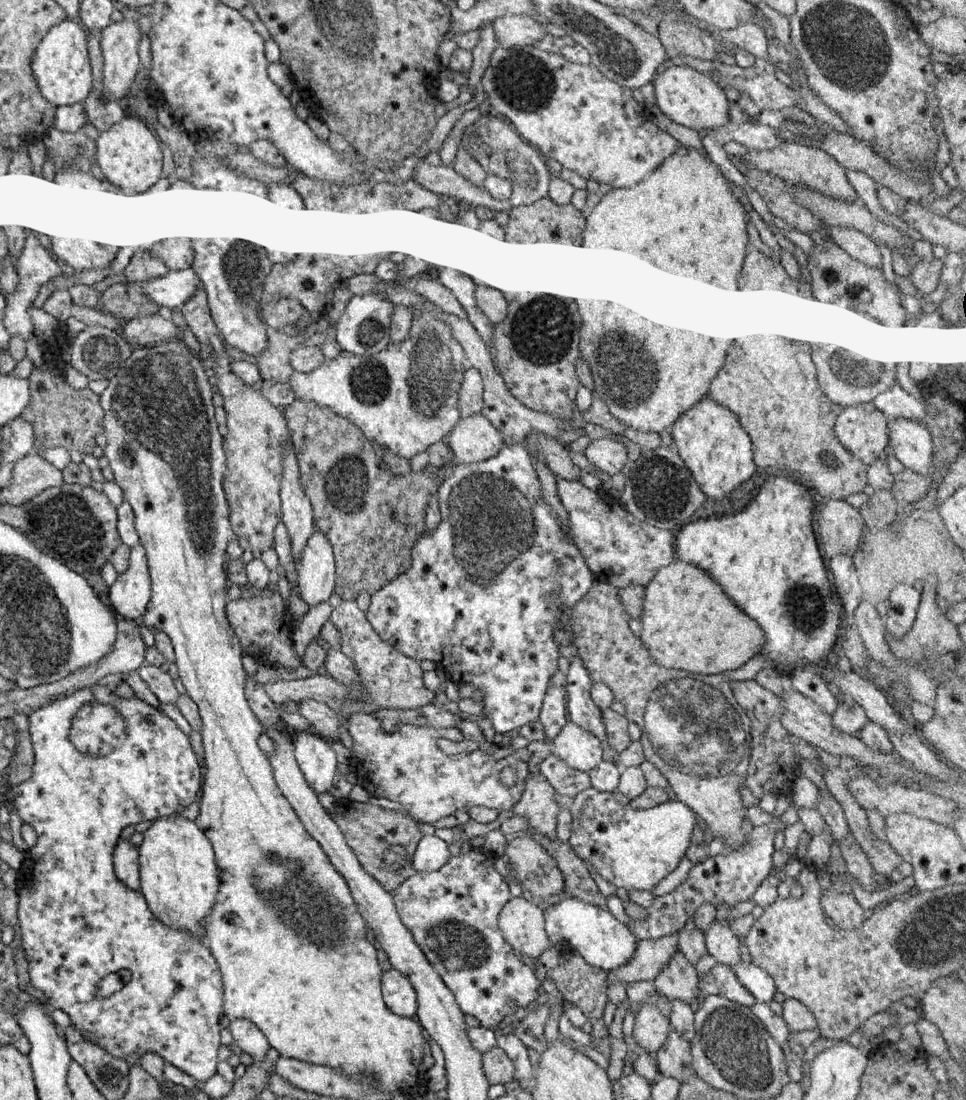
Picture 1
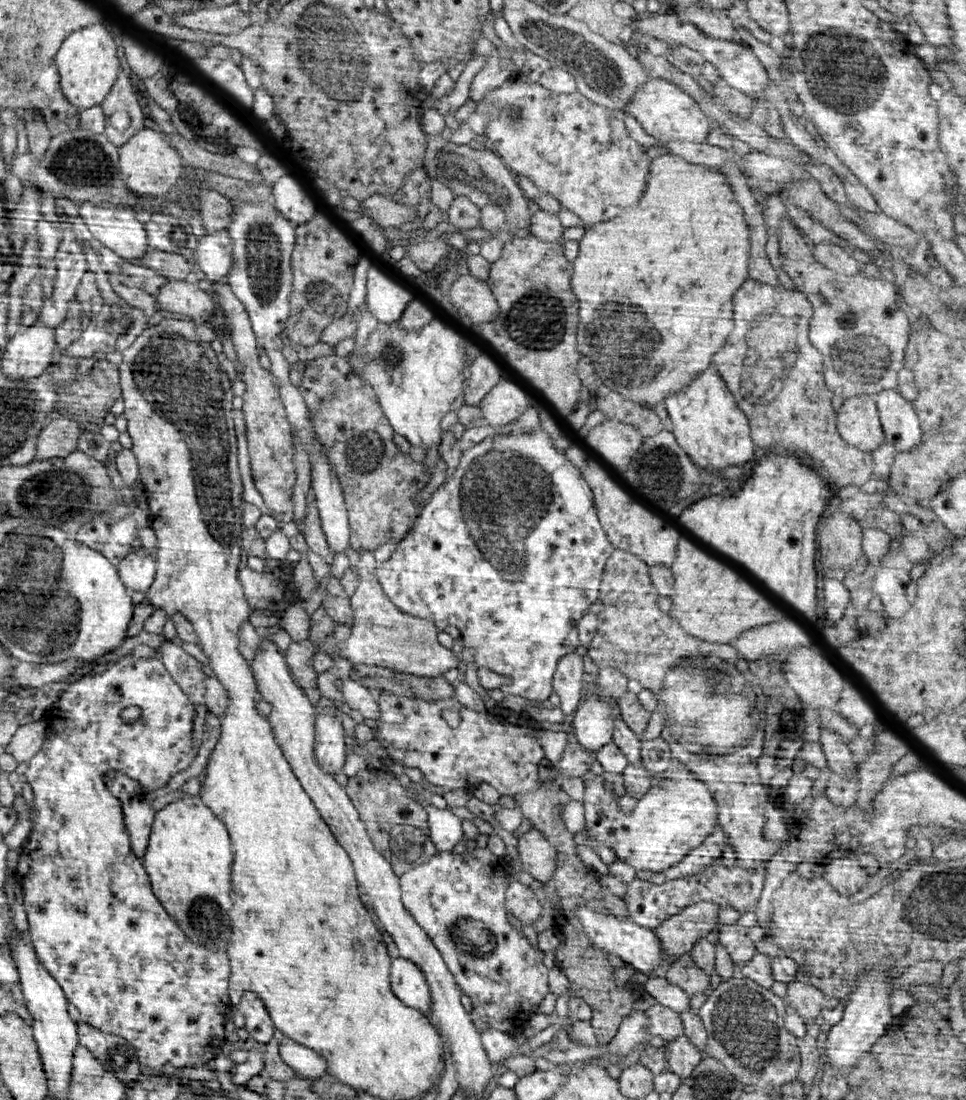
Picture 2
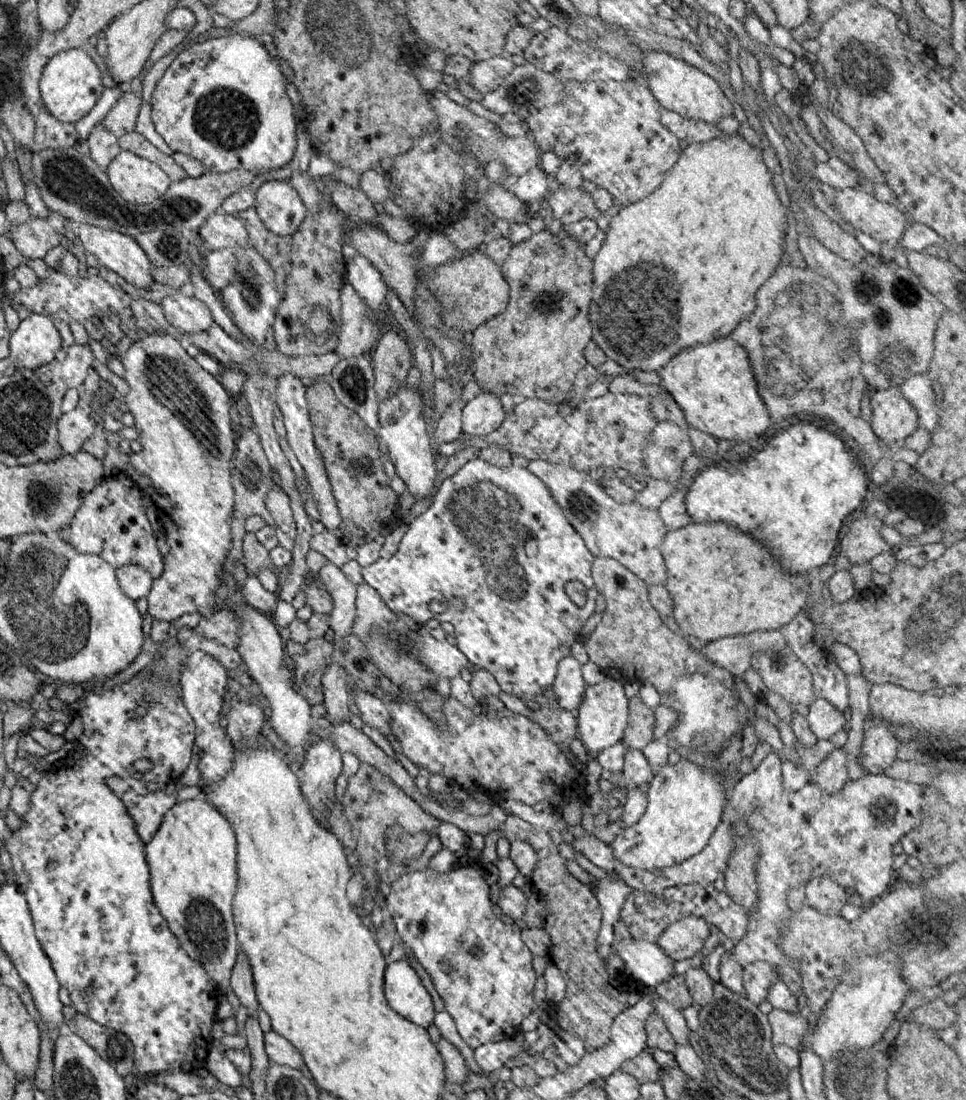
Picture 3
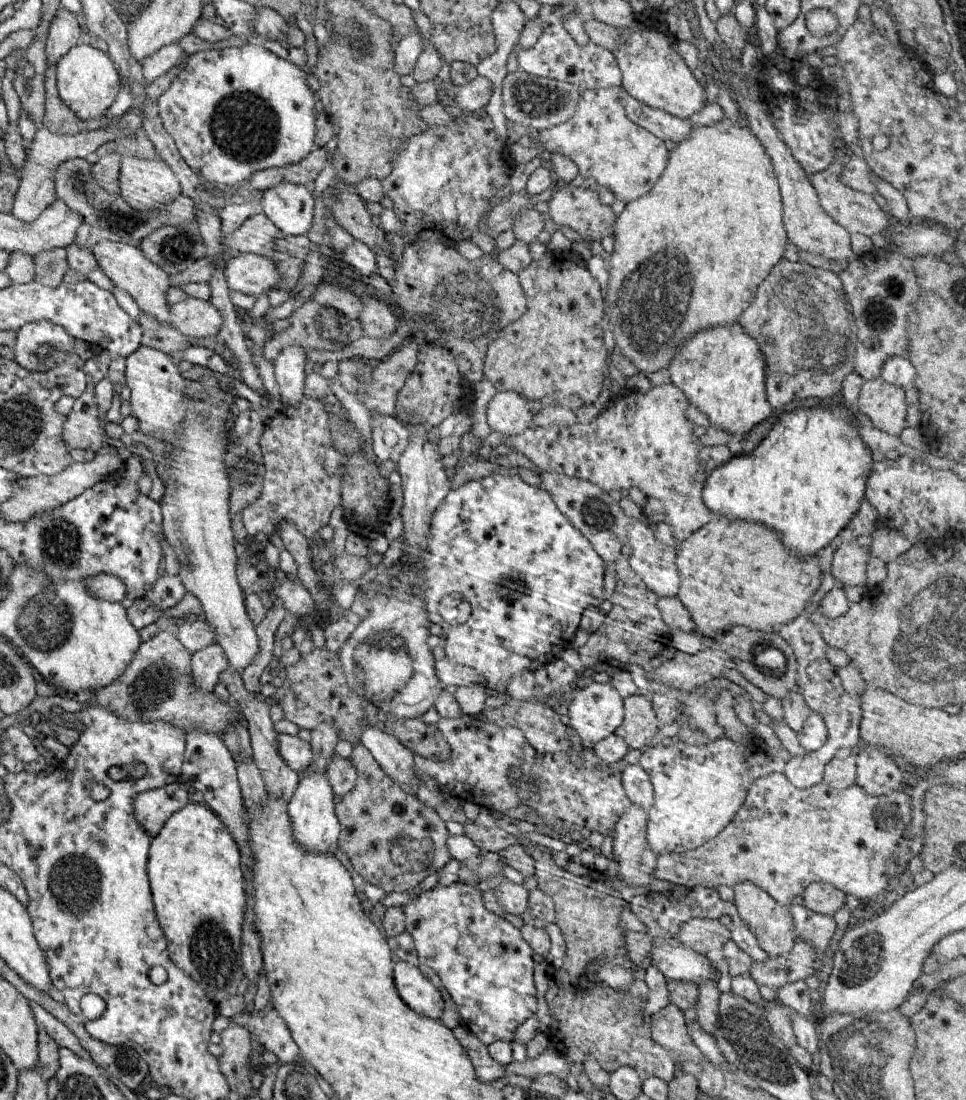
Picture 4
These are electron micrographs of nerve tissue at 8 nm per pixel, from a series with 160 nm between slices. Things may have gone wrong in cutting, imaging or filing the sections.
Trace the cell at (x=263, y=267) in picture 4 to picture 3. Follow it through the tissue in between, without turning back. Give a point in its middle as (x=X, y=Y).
(x=219, y=268)

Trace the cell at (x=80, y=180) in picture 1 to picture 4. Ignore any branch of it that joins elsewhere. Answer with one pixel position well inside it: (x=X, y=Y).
(x=126, y=265)

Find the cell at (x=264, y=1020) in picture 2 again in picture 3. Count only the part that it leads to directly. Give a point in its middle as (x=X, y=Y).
(x=242, y=984)

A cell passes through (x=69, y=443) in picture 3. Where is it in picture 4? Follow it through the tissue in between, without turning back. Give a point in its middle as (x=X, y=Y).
(x=83, y=432)

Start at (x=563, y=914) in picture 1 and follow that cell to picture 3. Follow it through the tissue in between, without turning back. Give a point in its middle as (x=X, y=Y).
(x=646, y=964)

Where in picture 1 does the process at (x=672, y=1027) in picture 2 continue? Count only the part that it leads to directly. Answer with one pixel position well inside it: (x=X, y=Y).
(x=652, y=1027)

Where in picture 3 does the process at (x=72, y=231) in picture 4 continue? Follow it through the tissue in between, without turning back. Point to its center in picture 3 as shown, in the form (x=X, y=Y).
(x=33, y=240)

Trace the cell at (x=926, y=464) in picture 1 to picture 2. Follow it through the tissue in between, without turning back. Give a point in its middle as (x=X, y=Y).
(x=900, y=424)

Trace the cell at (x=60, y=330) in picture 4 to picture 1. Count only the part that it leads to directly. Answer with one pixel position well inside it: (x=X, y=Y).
(x=8, y=397)

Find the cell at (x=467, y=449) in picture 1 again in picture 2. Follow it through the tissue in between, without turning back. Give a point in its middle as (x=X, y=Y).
(x=505, y=404)

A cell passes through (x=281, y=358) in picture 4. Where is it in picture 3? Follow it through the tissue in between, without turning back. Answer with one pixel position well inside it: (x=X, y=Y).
(x=291, y=393)

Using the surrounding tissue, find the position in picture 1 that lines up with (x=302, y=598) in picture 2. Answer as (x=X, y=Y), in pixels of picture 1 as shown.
(x=291, y=638)

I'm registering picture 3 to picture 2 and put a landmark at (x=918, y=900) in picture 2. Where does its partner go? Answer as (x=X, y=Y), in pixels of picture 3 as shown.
(x=901, y=921)

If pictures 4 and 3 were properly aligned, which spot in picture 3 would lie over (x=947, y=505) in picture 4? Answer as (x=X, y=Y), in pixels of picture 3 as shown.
(x=955, y=504)

